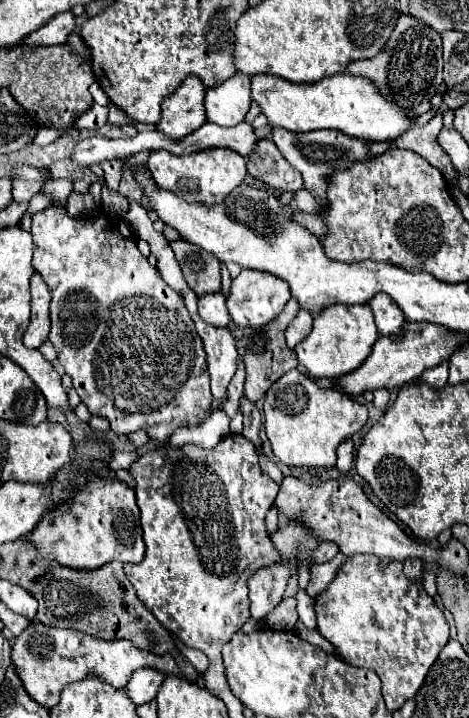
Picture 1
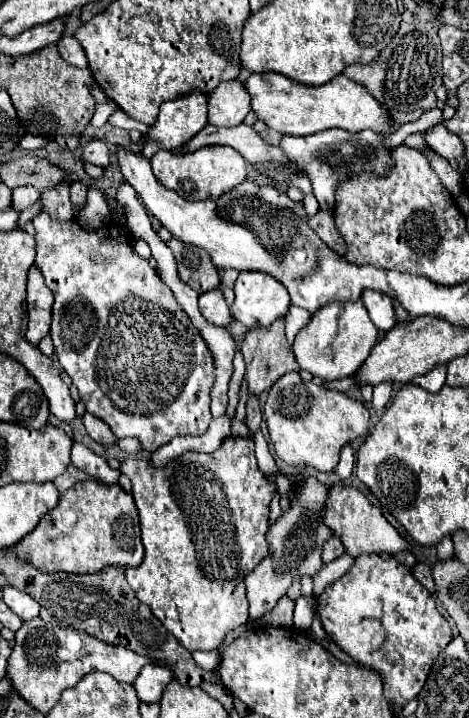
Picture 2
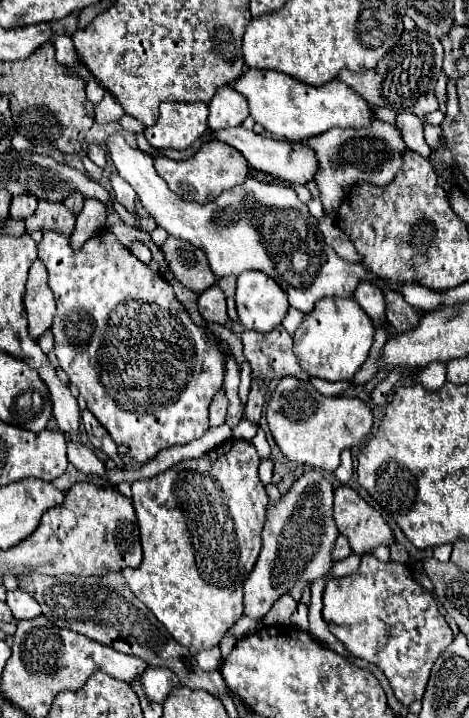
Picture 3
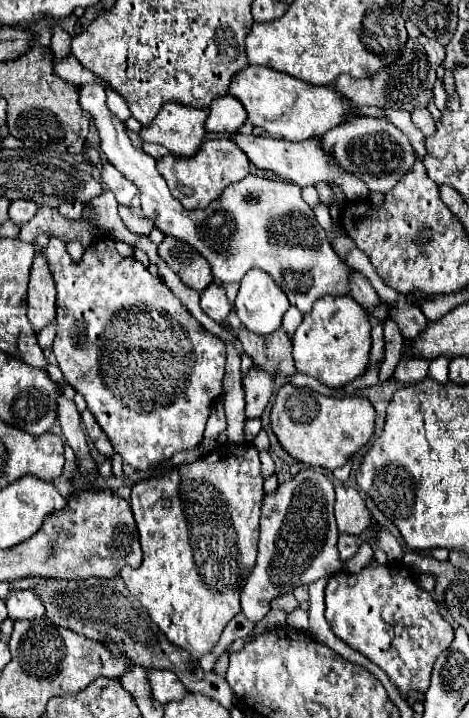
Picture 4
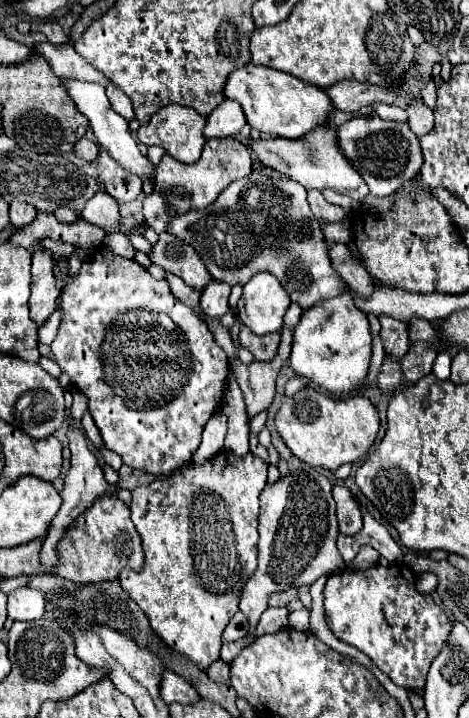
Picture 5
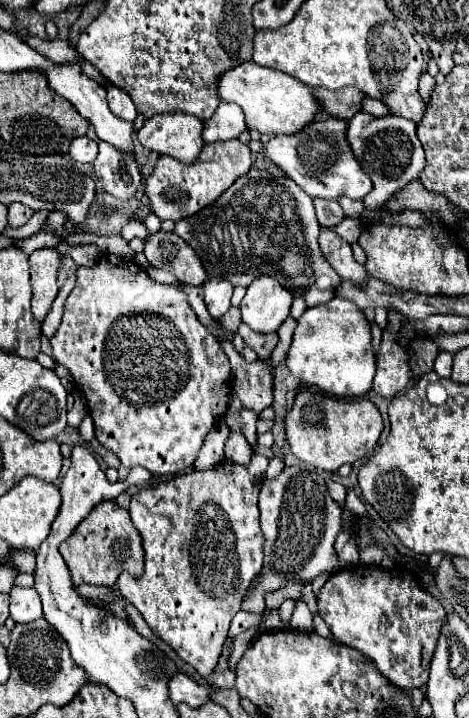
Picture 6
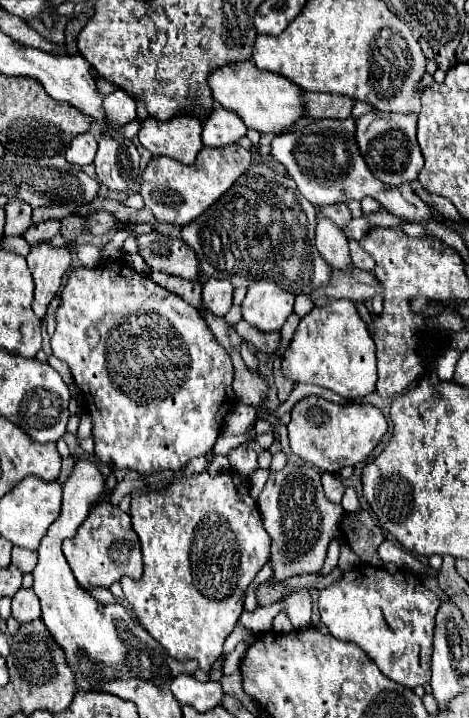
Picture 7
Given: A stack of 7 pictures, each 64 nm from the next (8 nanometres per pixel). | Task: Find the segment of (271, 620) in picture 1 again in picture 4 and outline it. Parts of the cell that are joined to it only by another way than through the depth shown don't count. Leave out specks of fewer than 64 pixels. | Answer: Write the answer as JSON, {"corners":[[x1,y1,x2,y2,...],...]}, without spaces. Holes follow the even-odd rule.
{"corners":[[292,592,282,594,282,596,278,596,278,598,272,600,272,608,274,608,274,610,284,610,286,614,290,614,292,610,296,610,298,606,300,606,300,604,298,604,298,600,294,598]]}

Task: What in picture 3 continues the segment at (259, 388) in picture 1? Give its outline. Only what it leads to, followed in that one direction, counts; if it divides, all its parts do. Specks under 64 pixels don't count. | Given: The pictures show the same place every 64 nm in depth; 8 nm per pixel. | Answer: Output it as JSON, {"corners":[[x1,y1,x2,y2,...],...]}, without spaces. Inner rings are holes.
{"corners":[[284,326,266,334,244,330,242,344,246,362,252,368,252,378,256,380,270,382,284,376,296,376,300,380,310,378,302,372,296,356,292,354,292,336,284,330]]}

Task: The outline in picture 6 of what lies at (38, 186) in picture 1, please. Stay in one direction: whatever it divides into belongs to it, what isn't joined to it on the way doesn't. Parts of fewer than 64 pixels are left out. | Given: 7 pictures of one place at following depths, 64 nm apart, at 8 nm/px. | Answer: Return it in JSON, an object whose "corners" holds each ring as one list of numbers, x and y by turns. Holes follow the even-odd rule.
{"corners":[[14,202,14,204,8,206,8,224,10,226,16,226,16,228,18,226,24,226,32,218,32,214,34,214,32,208,26,208,24,204]]}

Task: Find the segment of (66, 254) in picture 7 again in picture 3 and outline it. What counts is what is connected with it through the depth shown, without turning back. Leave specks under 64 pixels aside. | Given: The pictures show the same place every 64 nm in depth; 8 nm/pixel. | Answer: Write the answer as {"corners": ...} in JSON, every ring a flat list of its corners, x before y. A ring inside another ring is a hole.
{"corners":[[34,260,30,266,24,306,28,314,28,332,38,340,52,326,56,312,56,300,48,286,48,272,40,260]]}

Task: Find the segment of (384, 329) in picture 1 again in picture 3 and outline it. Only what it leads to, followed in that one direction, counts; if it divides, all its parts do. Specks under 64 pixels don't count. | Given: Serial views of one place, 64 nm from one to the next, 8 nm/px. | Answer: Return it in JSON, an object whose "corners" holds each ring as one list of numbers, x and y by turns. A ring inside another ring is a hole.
{"corners":[[362,282,356,288,356,296,354,300,366,310,366,314,378,324,384,326,386,324,386,300,384,300,384,292,380,292,376,286,372,286,370,282]]}

